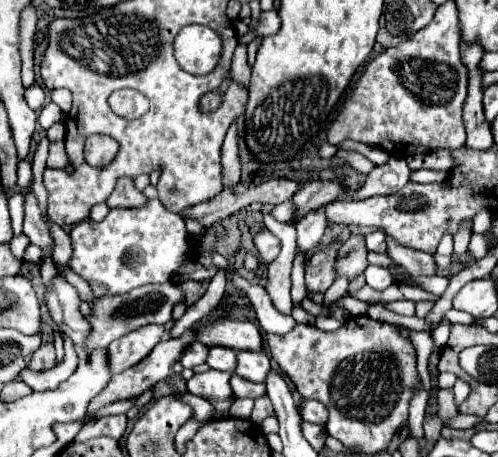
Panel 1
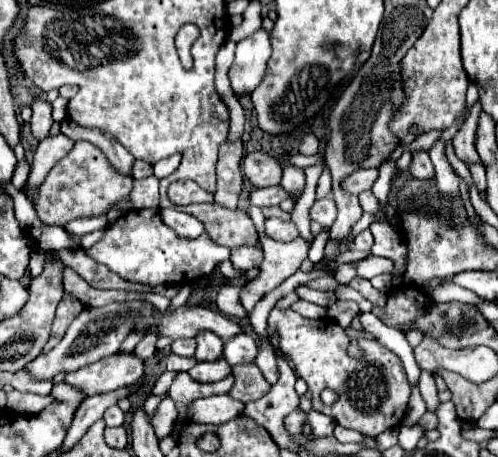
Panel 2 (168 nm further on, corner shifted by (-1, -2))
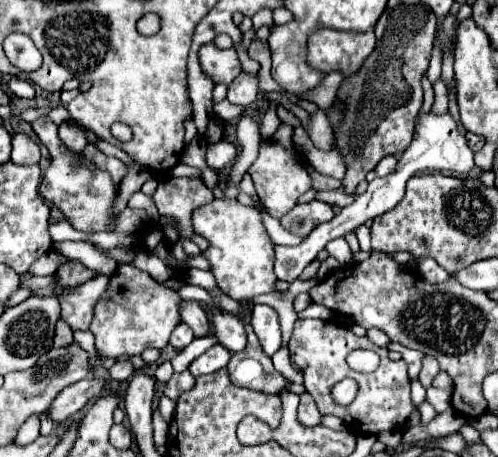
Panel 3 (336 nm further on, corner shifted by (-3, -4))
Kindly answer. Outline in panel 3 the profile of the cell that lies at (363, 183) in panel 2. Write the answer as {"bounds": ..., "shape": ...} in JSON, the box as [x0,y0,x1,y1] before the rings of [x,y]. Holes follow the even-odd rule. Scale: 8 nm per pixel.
{"bounds":[367,156,397,180],"shape":[[[385,156],[385,158],[377,164],[377,168],[375,168],[373,172],[369,172],[369,178],[367,178],[367,180],[373,180],[373,178],[377,178],[377,176],[387,176],[387,174],[393,172],[395,166],[397,166],[397,158],[395,158],[395,156]]]}

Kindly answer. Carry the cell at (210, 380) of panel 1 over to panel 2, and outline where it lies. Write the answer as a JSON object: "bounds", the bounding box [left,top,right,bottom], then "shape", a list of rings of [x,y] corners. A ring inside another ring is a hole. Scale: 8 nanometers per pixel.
{"bounds":[189,360,231,384],"shape":[[[225,360],[219,362],[197,362],[191,370],[189,376],[201,384],[209,384],[209,382],[217,382],[223,380],[231,374],[231,366],[227,366]]]}

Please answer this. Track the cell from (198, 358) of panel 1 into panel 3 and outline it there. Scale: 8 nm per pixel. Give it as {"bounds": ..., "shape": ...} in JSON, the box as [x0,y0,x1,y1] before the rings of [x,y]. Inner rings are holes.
{"bounds":[169,322,195,350],"shape":[[[179,322],[179,324],[175,326],[175,330],[171,332],[169,344],[175,346],[177,350],[183,350],[183,348],[193,340],[193,338],[195,338],[195,336],[193,336],[193,330],[191,330],[185,322]]]}

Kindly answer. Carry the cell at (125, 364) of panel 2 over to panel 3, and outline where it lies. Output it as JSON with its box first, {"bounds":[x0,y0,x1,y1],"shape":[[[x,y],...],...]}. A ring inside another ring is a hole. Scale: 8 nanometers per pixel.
{"bounds":[47,380,103,424],"shape":[[[81,380],[69,388],[63,388],[55,400],[51,402],[51,406],[47,408],[47,416],[55,422],[61,424],[65,422],[69,416],[73,416],[75,412],[79,412],[87,400],[91,400],[93,396],[97,396],[103,388],[103,380]]]}

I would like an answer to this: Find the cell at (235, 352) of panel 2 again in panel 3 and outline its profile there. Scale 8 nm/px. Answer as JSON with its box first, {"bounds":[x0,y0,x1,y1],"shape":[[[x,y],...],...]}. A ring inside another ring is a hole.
{"bounds":[213,312,247,352],"shape":[[[215,312],[213,320],[213,334],[217,336],[217,340],[221,344],[225,344],[225,348],[229,348],[231,352],[241,352],[241,348],[245,348],[247,344],[247,336],[245,336],[245,328],[243,322],[239,318],[235,318],[229,312]]]}

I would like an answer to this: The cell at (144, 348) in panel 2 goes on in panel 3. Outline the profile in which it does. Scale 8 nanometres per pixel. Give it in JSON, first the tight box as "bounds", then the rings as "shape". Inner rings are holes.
{"bounds":[109,362,135,382],"shape":[[[115,362],[115,364],[109,368],[109,382],[123,382],[123,380],[127,380],[133,372],[135,372],[135,368],[133,368],[131,362]]]}

